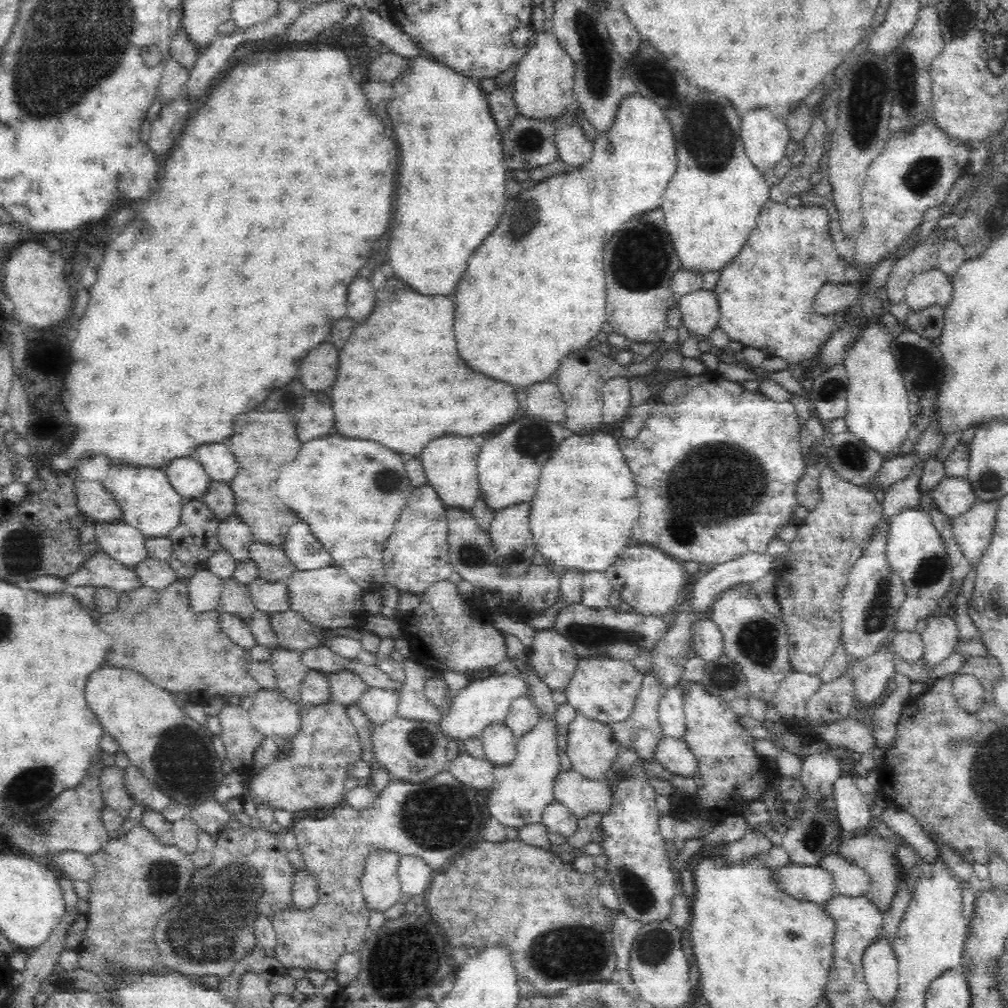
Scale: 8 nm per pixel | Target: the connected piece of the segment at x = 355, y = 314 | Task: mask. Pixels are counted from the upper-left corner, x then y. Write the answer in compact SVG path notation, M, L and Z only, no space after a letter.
M356 278L348 286L348 306L346 316L352 322L364 322L364 318L370 316L376 300L376 291L370 283L370 278Z

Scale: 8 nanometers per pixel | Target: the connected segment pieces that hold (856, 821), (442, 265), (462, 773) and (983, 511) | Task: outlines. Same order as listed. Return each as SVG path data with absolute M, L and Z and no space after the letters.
M841 774L833 780L830 784L830 795L844 834L864 830L869 826L870 808L852 777Z
M420 57L414 59L413 64L410 76L391 82L396 98L387 106L402 156L396 208L390 222L388 260L398 281L419 295L452 297L470 257L498 226L496 222L501 219L510 198L504 189L508 168L504 164L498 129L478 83L455 73L442 62Z
M462 750L446 767L446 770L450 771L456 780L476 792L486 790L493 785L493 769L494 766L489 760L485 758L476 760Z
M977 500L970 510L958 516L953 524L957 545L970 561L982 556L992 536L996 515L996 501Z

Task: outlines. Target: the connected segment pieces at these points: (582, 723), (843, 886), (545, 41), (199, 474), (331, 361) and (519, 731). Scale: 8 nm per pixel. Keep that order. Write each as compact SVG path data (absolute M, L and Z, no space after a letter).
M577 713L568 724L566 748L571 768L584 778L603 782L614 758L617 742L610 735L610 727L596 723Z
M831 853L818 860L818 867L830 877L830 890L834 895L860 895L864 888L864 875L858 867L850 866L840 855Z
M551 29L535 34L535 41L520 59L512 79L512 100L518 118L530 120L557 119L567 114L574 105L572 63L562 51L558 38Z
M190 455L176 456L161 469L170 487L183 499L199 498L211 480L200 462Z
M320 344L318 348L310 350L302 362L300 362L300 382L310 392L318 392L324 388L330 388L336 380L338 360L336 360L336 348L332 344Z
M522 694L510 700L503 723L518 740L528 734L536 726L539 719L536 706L525 694Z

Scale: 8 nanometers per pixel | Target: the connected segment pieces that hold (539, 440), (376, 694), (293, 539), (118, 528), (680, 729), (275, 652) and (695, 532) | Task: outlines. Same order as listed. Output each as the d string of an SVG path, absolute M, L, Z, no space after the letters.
M521 412L498 434L484 440L477 458L477 499L482 506L497 515L509 506L530 504L546 460L554 456L566 437L561 423L551 423Z
M369 687L360 695L358 700L354 700L351 704L344 704L343 706L346 710L348 707L356 707L364 715L364 718L368 720L368 724L374 727L385 723L396 715L396 693Z
M302 522L290 526L282 549L299 571L313 571L331 564L330 553L314 540L314 536L310 536L310 530Z
M120 519L93 523L93 530L99 549L124 566L133 566L147 556L144 536Z
M670 684L667 686L666 692L658 700L657 719L660 725L660 731L665 736L674 736L681 738L686 730L685 725L685 710L684 710L684 695L683 687L678 684Z
M278 646L268 652L266 661L274 671L278 690L291 700L298 698L300 683L310 671L299 651Z
M706 372L696 376L677 376L669 382L660 398L652 402L652 410L644 420L644 428L632 440L618 438L618 450L627 463L637 494L639 516L632 524L632 542L654 544L655 548L664 551L677 559L700 561L713 566L732 558L734 554L742 552L744 548L765 550L771 538L776 537L780 527L788 520L792 520L792 510L797 507L794 495L796 480L803 472L803 461L798 445L798 424L796 415L792 411L792 404L788 401L778 402L768 399L761 392L750 392L741 384L724 379L718 372Z

